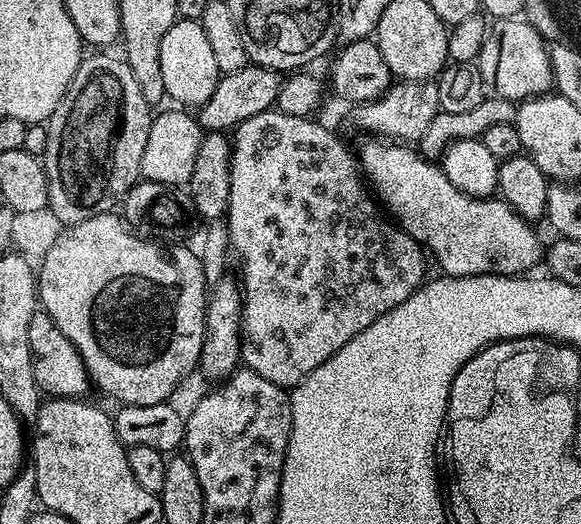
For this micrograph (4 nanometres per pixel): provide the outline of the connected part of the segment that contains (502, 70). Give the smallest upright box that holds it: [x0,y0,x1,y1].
[475,17,553,104]

